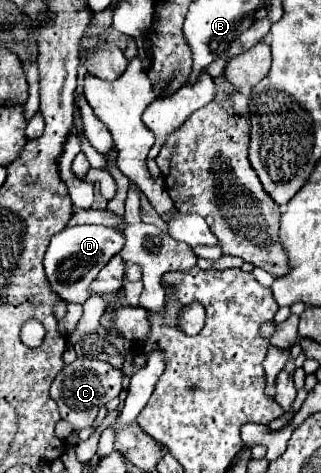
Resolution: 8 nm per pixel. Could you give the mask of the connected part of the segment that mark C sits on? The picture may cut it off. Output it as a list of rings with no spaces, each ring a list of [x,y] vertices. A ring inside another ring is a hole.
[[[77,358],[73,364],[67,364],[53,380],[51,398],[57,402],[61,418],[67,420],[73,426],[73,430],[83,430],[95,422],[99,410],[107,402],[119,396],[123,388],[121,382],[123,382],[123,372],[115,370],[111,364],[101,362],[101,360]]]

